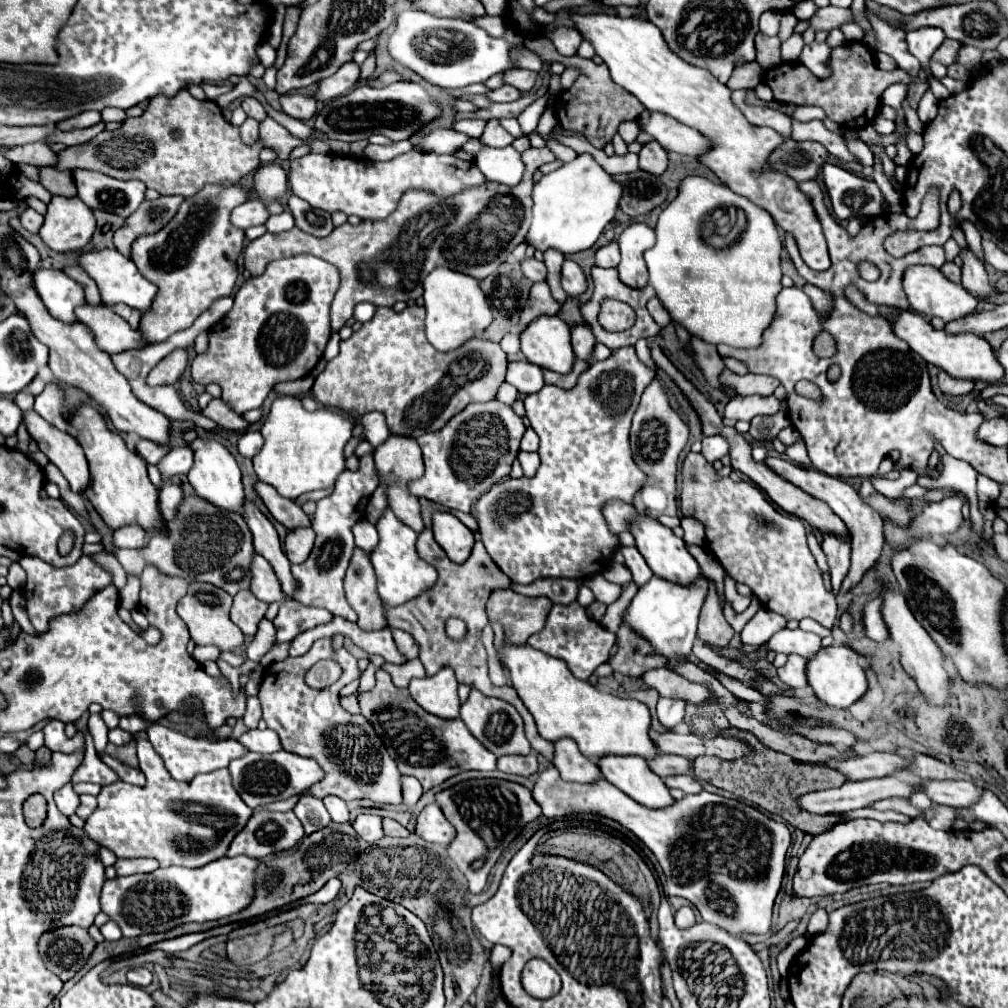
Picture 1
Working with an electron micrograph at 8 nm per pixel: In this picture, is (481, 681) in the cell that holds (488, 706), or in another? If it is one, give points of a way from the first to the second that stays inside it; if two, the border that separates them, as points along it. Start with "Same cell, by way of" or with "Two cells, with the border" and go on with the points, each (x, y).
Two cells, with the border (472, 688), (478, 689), (487, 697), (496, 697), (513, 705), (523, 718), (525, 735), (529, 743)

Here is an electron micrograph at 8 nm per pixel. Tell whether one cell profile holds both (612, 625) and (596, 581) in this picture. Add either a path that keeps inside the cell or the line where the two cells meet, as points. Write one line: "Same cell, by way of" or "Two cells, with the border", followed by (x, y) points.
Two cells, with the border (608, 606), (611, 605), (611, 603), (614, 603), (615, 601), (619, 600), (619, 597), (621, 597), (621, 595), (623, 594), (623, 586)

